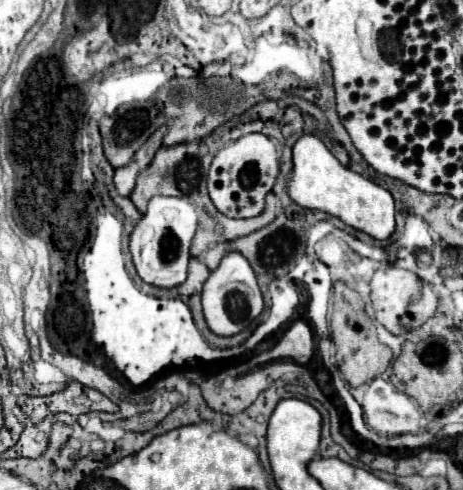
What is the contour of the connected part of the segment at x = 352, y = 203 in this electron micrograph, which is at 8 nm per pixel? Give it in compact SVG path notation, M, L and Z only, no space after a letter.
M303 135L293 145L289 197L305 209L317 209L339 217L345 225L351 225L375 239L387 239L395 231L395 201L391 193L349 167L343 167L315 135Z

